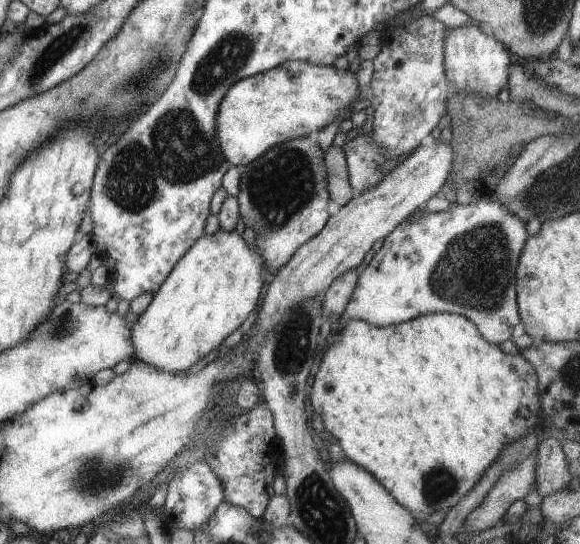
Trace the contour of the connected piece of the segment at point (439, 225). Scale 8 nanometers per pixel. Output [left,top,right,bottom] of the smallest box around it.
[338,188,528,345]

